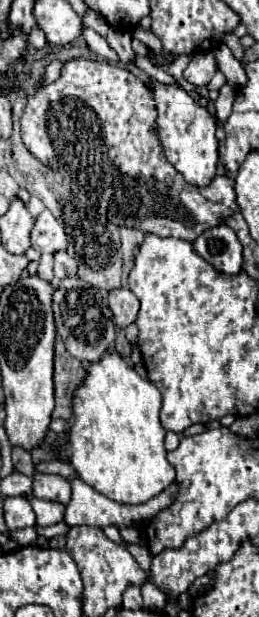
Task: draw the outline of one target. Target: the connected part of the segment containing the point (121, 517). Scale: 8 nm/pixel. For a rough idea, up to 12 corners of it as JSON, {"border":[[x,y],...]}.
{"border":[[70,479],[70,526],[140,527],[172,503],[172,483],[146,505],[118,505]]}

